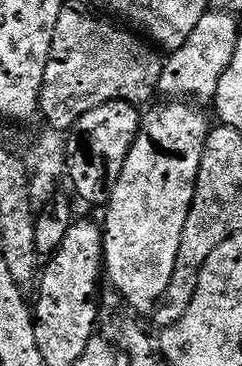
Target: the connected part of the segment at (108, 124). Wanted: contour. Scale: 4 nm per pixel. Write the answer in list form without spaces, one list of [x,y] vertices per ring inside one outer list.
[[[127,100],[106,102],[106,106],[90,110],[90,114],[77,122],[74,129],[76,145],[73,148],[71,145],[66,172],[70,178],[72,175],[76,192],[86,203],[104,206],[111,200],[114,186],[118,186],[118,178],[126,166],[126,158],[140,133],[141,123],[141,109]]]

